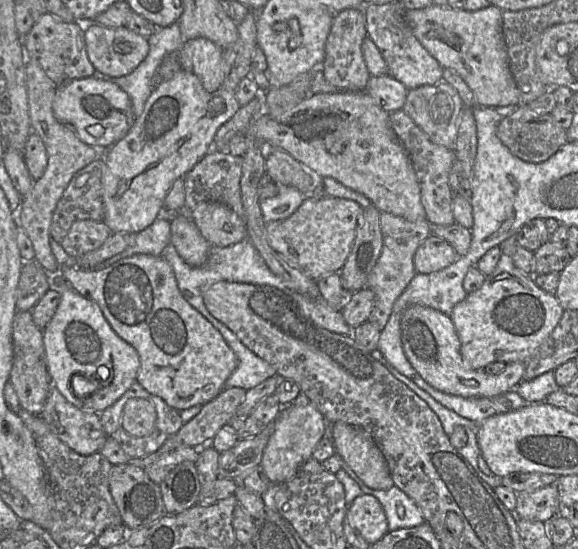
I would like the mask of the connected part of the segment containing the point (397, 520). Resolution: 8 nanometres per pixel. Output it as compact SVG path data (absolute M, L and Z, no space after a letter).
M340 458L341 469L359 484L362 492L373 495L379 500L387 518L389 531L400 528L413 528L425 522L423 514L415 501L399 487L393 485L389 489L371 489L364 484L344 459Z

